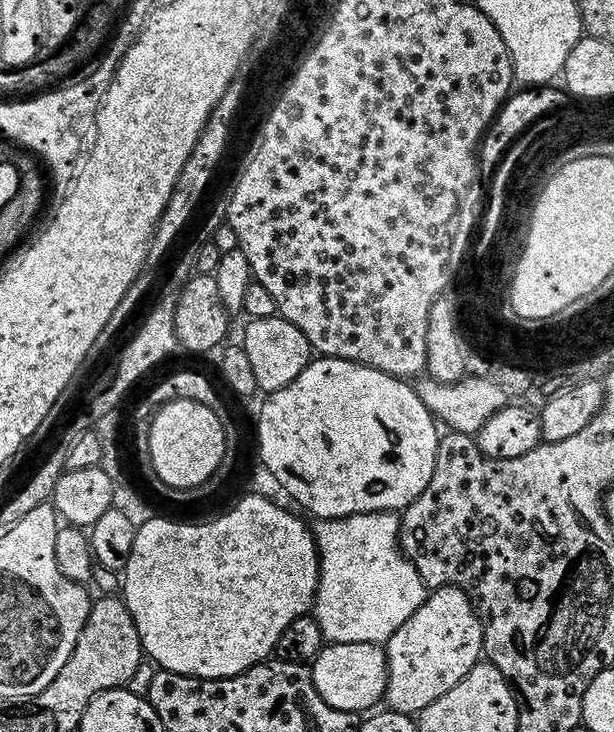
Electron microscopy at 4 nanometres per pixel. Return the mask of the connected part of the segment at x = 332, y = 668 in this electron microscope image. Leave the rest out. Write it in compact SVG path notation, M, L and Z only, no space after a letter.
M333 644L320 649L310 664L312 681L327 704L341 712L359 714L375 709L388 691L388 658L383 647L374 644Z

